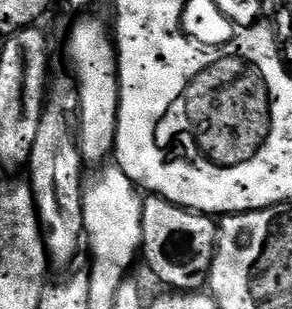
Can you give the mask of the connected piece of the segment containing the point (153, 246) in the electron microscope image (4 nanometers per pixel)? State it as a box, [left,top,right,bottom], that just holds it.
[142,195,217,292]

